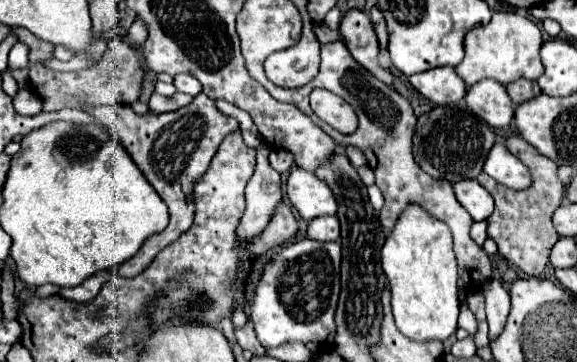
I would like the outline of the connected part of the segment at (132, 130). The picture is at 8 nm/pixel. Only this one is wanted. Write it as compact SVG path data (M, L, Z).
M203 92L195 96L195 100L189 106L179 108L175 112L165 112L165 114L149 112L141 116L141 114L135 114L129 104L113 104L113 106L99 106L99 108L97 106L91 108L89 104L85 104L83 110L109 126L109 130L121 140L121 144L127 148L127 152L131 154L139 170L145 174L149 184L169 206L169 226L161 234L147 238L145 246L141 246L141 250L133 258L129 258L119 266L117 274L131 278L141 274L165 246L169 246L185 230L189 230L195 216L193 188L201 180L201 174L205 174L225 134L239 130L239 122L223 114L215 106L215 100Z

